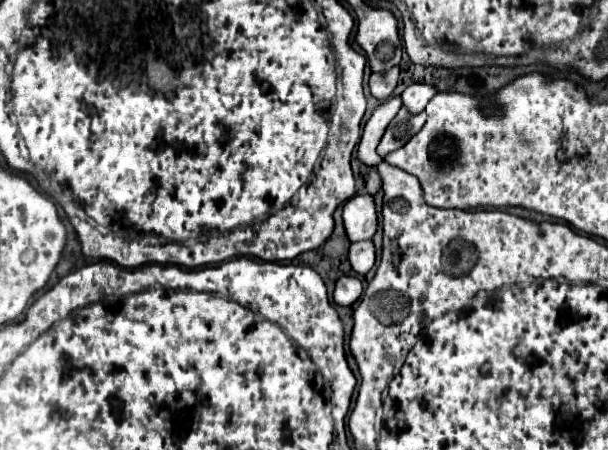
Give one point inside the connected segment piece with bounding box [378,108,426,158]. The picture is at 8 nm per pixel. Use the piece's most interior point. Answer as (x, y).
(405, 125)

